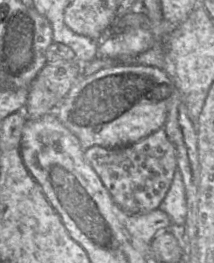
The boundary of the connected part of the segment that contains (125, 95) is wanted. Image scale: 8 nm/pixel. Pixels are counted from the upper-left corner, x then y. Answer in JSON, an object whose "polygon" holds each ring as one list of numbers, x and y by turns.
{"polygon":[[117,64,80,78,51,112,78,140,83,150,93,146,122,147,163,129,174,84,165,70,138,64]]}

